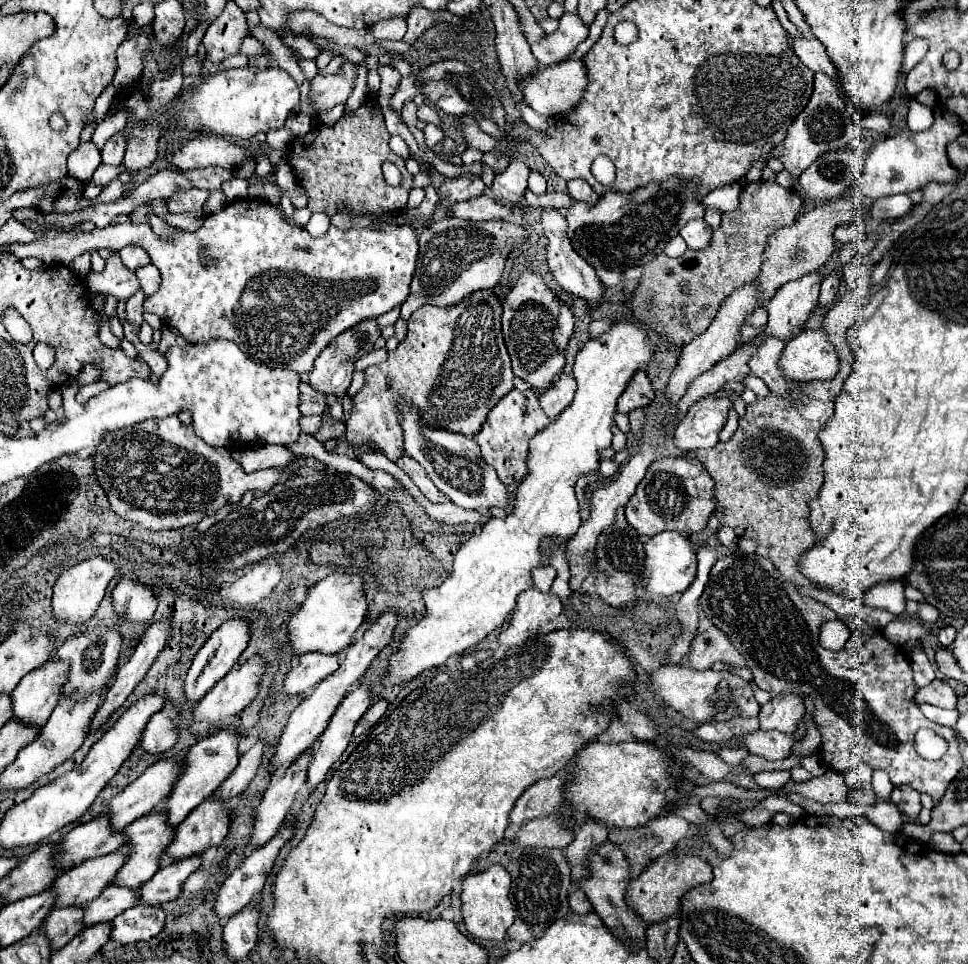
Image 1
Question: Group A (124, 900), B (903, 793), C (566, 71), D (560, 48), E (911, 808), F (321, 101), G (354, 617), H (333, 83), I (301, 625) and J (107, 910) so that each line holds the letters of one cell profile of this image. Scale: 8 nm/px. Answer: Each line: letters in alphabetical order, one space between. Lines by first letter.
A J
B E
C
D
F H
G I

